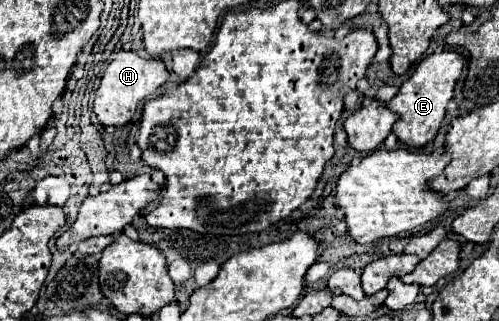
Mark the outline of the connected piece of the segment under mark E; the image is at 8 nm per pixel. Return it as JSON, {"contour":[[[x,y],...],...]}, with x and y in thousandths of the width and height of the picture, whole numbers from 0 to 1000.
{"contour":[[[884,159],[856,171],[836,209],[832,227],[804,265],[800,290],[776,321],[784,346],[800,358],[800,377],[788,389],[788,414],[800,439],[820,458],[848,458],[872,433],[896,346],[896,321],[908,302],[912,259],[928,221],[932,178],[912,159]]]}

